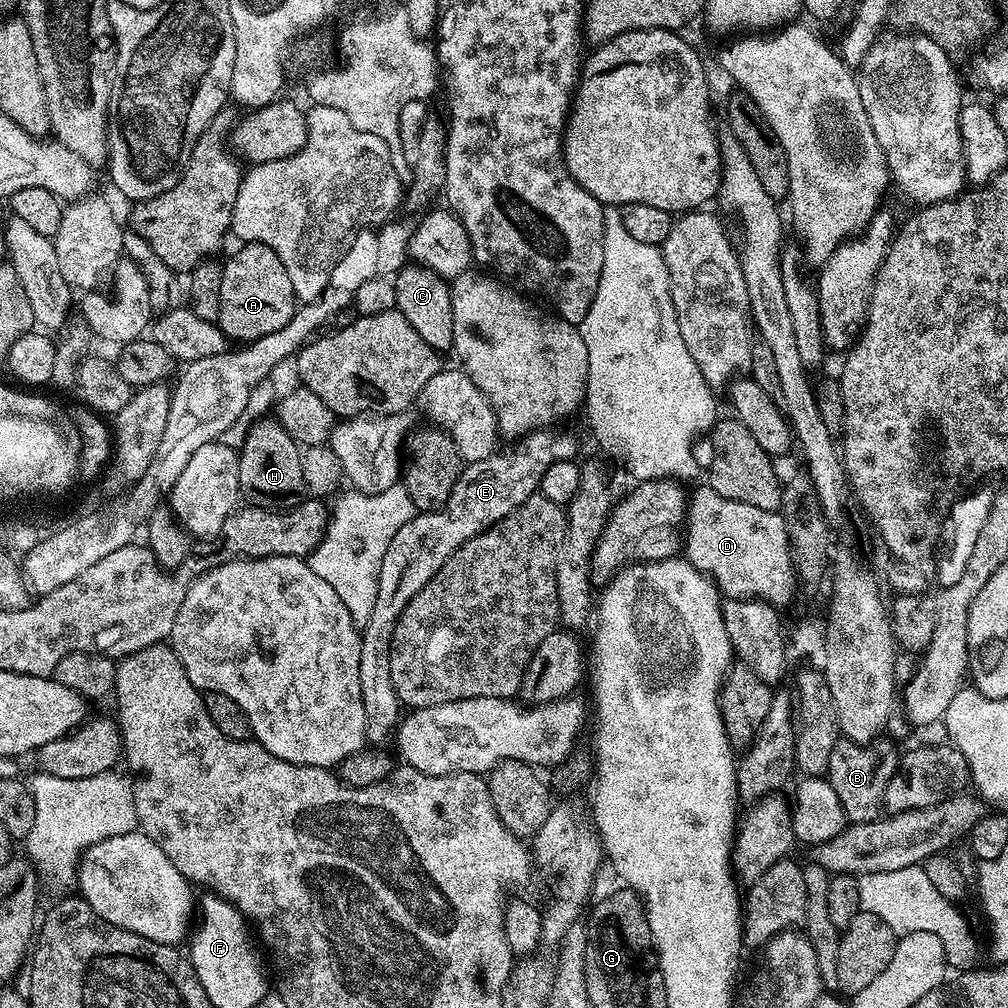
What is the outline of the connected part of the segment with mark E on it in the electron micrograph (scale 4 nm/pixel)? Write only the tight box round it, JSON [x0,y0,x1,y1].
[358,426,580,746]

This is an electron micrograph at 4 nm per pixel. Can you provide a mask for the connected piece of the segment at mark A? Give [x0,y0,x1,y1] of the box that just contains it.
[218,242,298,342]

